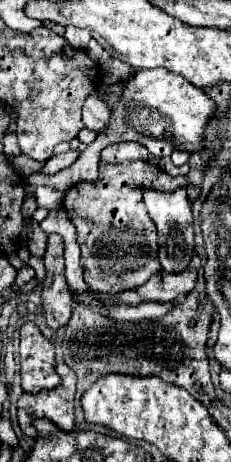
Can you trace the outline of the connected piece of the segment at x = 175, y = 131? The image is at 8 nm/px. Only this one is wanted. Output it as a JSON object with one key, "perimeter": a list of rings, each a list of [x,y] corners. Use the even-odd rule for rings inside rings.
{"perimeter":[[[148,69],[148,71],[136,71],[122,83],[122,97],[110,105],[110,121],[106,129],[98,133],[98,137],[80,153],[78,161],[74,161],[70,167],[54,173],[34,173],[26,179],[26,189],[34,189],[38,185],[50,187],[56,191],[66,191],[78,181],[96,181],[98,179],[98,157],[100,151],[112,143],[120,141],[140,141],[148,147],[148,151],[156,157],[170,157],[174,149],[182,151],[198,151],[204,147],[204,133],[202,127],[206,125],[208,117],[214,113],[214,103],[206,95],[204,89],[194,87],[186,79],[182,79],[176,73],[170,73],[168,69]]]}

